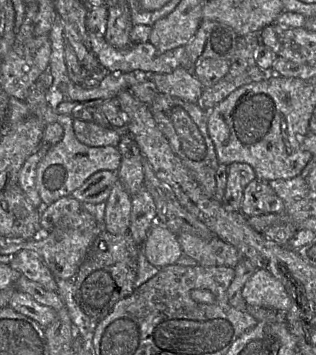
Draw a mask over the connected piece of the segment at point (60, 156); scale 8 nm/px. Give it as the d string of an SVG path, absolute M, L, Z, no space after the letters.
M58 114L57 122L64 129L62 139L48 149L36 168L36 186L43 206L49 206L62 197L70 196L95 173L104 170L117 172L121 165L122 156L117 147L90 147L81 143L75 135L72 116Z

